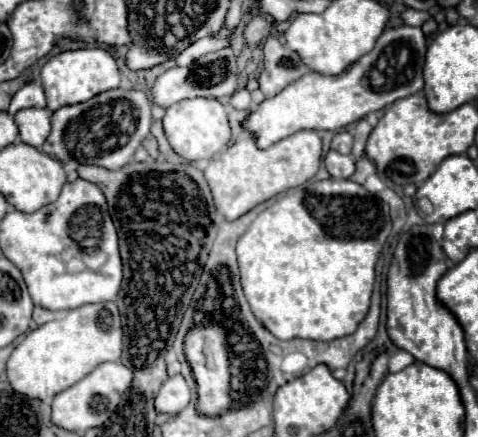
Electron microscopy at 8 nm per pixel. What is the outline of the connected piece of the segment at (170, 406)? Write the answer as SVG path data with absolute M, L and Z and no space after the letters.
M175 375L163 383L159 395L155 397L155 411L177 415L179 411L187 407L189 399L191 399L191 393L189 393L187 383L183 381L181 375Z

